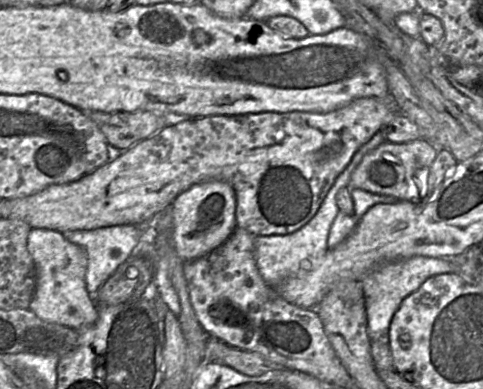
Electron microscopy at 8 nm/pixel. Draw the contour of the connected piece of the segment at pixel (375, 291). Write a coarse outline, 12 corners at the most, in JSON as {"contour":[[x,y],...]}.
{"contour":[[443,258],[384,262],[362,287],[371,340],[386,340],[402,301],[427,279],[458,273]]}

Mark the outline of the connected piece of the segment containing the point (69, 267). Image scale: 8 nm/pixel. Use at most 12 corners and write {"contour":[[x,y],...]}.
{"contour":[[32,228],[30,310],[76,331],[98,318],[85,251]]}

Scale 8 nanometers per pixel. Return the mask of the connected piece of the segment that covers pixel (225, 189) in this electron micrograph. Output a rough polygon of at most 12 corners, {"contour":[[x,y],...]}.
{"contour":[[223,180],[172,202],[172,243],[184,261],[223,244],[236,195]]}

